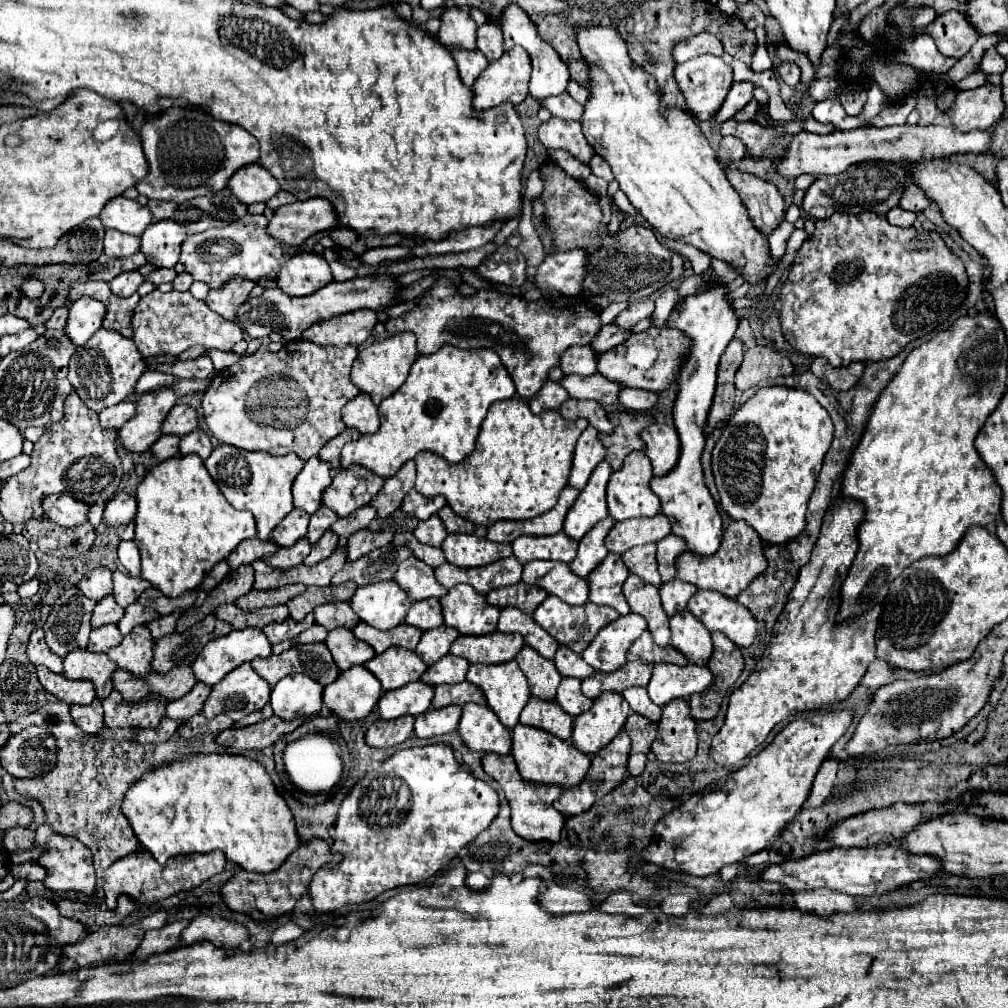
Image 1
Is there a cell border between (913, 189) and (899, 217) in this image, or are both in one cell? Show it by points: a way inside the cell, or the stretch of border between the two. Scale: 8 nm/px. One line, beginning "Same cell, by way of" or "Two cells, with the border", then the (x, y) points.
Two cells, with the border (899, 205), (900, 208), (904, 208), (904, 210), (909, 210), (910, 212), (917, 213)

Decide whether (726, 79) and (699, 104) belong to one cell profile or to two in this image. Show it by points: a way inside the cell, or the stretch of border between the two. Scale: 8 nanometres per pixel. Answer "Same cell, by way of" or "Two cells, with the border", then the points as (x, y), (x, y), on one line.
Same cell, by way of (725, 84), (712, 90), (706, 103)

